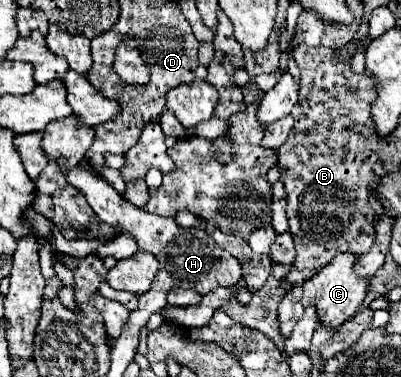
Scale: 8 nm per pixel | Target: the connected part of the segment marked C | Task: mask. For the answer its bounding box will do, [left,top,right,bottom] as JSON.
[302,252,370,326]

